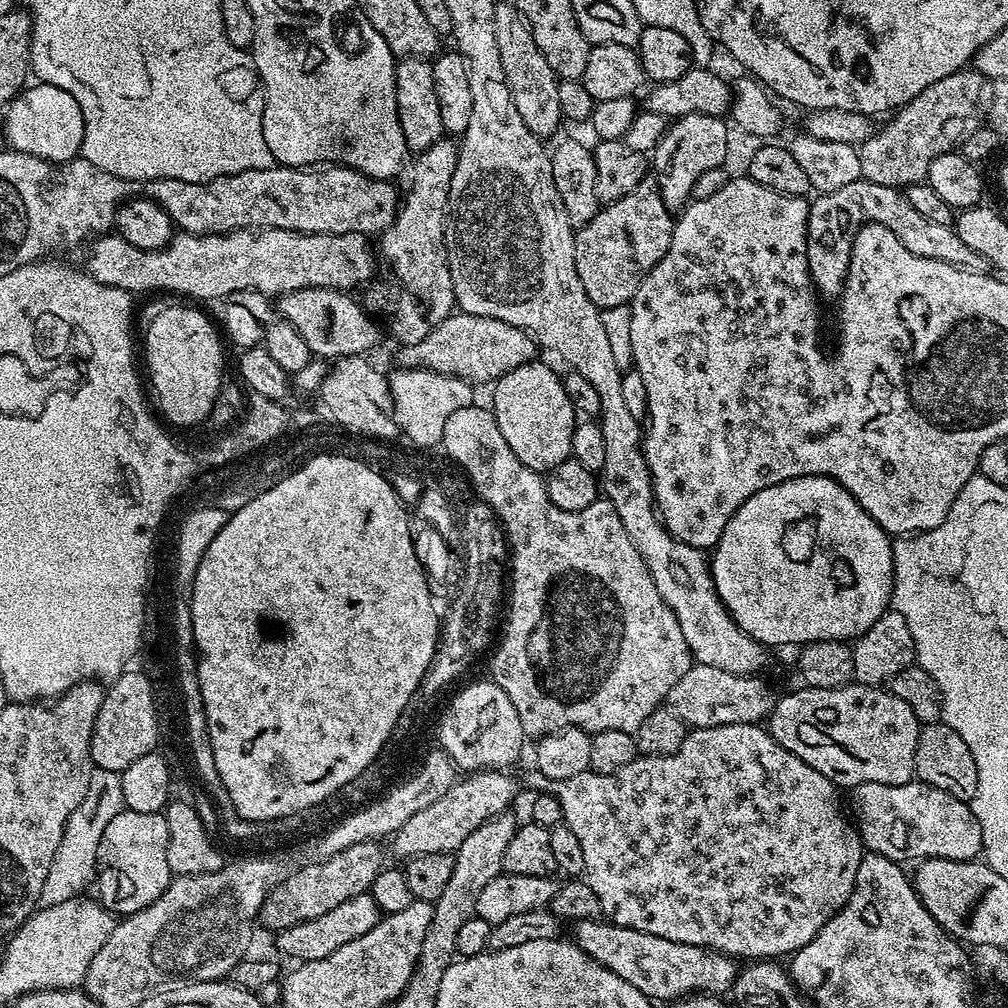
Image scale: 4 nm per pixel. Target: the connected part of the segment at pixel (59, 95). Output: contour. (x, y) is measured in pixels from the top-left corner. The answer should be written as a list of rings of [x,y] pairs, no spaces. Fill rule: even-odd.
[[[43,82],[33,83],[11,101],[10,109],[17,116],[12,124],[13,138],[11,147],[22,152],[31,152],[44,160],[63,162],[77,155],[84,137],[84,119],[78,102],[66,90]]]

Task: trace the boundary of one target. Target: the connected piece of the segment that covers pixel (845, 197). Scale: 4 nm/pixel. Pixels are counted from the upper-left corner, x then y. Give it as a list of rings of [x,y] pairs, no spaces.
[[[858,179],[850,186],[842,186],[842,190],[826,192],[815,197],[817,200],[810,204],[810,275],[812,283],[819,295],[828,300],[839,301],[844,295],[844,283],[848,280],[848,268],[852,264],[852,251],[854,250],[854,238],[858,230],[867,224],[881,224],[899,238],[902,246],[922,258],[934,258],[938,262],[946,262],[950,266],[965,268],[971,272],[987,273],[990,265],[982,254],[976,254],[962,238],[958,238],[955,227],[952,224],[946,226],[939,222],[930,222],[930,218],[925,218],[910,206],[910,202],[904,196],[903,191],[890,186],[882,186],[878,182],[870,182],[866,179]]]

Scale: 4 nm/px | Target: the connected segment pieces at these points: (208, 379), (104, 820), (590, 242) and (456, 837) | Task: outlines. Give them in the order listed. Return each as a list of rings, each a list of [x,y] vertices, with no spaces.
[[[164,308],[144,332],[144,360],[148,363],[148,376],[152,379],[156,400],[160,403],[159,415],[180,428],[202,423],[220,396],[225,345],[217,325],[213,324],[206,313],[196,308]]]
[[[93,767],[90,774],[90,787],[86,789],[86,798],[82,798],[80,805],[74,809],[74,814],[70,814],[70,818],[66,822],[66,830],[62,830],[62,842],[58,842],[58,851],[54,854],[54,862],[50,862],[50,871],[46,874],[46,882],[42,882],[39,907],[59,905],[75,896],[85,895],[91,884],[93,887],[98,876],[96,863],[98,862],[98,846],[102,842],[102,833],[106,831],[106,826],[110,826],[112,819],[118,818],[118,814],[123,811],[125,811],[125,807],[120,773]]]
[[[655,175],[644,177],[626,198],[622,198],[613,204],[605,204],[590,222],[583,225],[576,232],[576,245],[574,246],[574,262],[578,266],[578,278],[582,278],[582,287],[586,294],[590,294],[590,302],[603,310],[610,306],[622,306],[631,304],[638,286],[644,281],[644,276],[657,262],[664,257],[670,246],[672,237],[672,225],[674,223],[673,209],[662,202],[660,188],[656,184]]]
[[[481,770],[465,775],[465,780],[463,777],[452,784],[450,790],[438,798],[438,802],[430,802],[426,810],[418,810],[418,814],[414,814],[406,826],[396,831],[390,840],[393,854],[411,858],[422,854],[456,853],[462,842],[466,842],[466,838],[470,838],[470,834],[482,826],[482,822],[513,807],[511,804],[516,796],[516,784],[508,775],[504,770]]]

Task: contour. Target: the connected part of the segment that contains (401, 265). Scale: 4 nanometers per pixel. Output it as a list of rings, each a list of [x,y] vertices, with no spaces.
[[[445,138],[434,142],[430,150],[415,157],[416,165],[412,168],[408,192],[406,188],[394,222],[379,237],[379,255],[383,263],[385,260],[392,267],[392,276],[400,287],[388,300],[392,332],[396,335],[395,343],[400,346],[421,342],[456,308],[454,282],[450,282],[444,226],[448,215],[450,178],[454,178],[457,151],[457,145]]]

